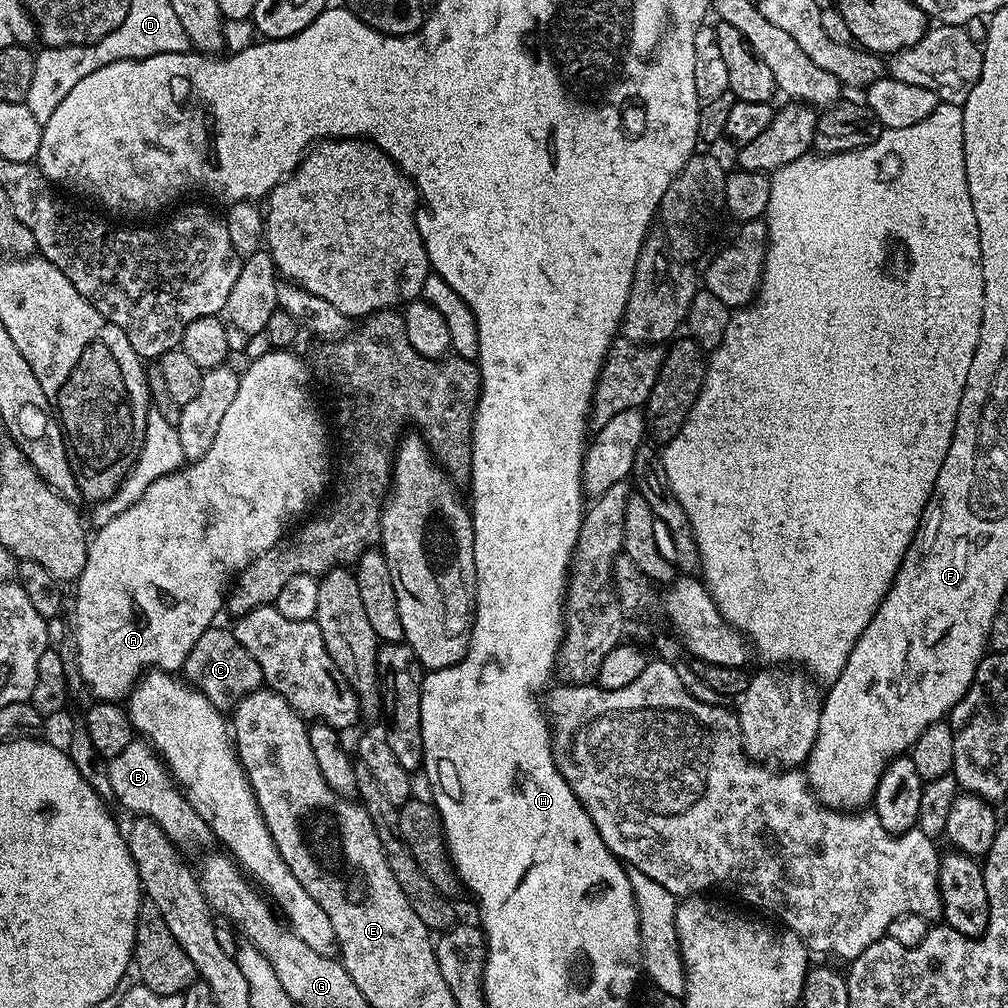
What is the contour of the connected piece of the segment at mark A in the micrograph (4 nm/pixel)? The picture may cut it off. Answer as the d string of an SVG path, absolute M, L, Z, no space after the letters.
M271 350L270 352L262 355L257 360L251 361L247 365L248 369L243 369L240 377L240 385L238 386L238 394L234 394L234 402L230 402L230 406L226 406L226 415L222 417L222 422L218 426L218 438L214 438L214 446L210 446L210 450L206 450L206 454L202 454L202 458L191 461L187 466L181 466L176 471L166 474L162 478L158 478L152 485L146 490L146 494L142 494L142 498L138 498L138 502L134 502L134 506L130 506L126 510L122 510L122 514L105 519L104 525L97 530L96 536L91 537L88 546L88 557L86 558L86 566L82 570L80 577L75 580L74 588L76 588L76 664L80 667L80 676L84 679L84 684L90 691L96 695L97 701L110 700L113 702L120 702L127 697L128 693L136 687L136 684L140 680L140 677L144 675L146 670L159 670L161 672L171 672L173 674L179 673L184 667L186 658L190 654L190 650L194 650L194 646L198 642L198 638L202 638L202 634L206 629L213 627L215 618L226 604L226 593L229 591L230 585L235 581L237 575L242 570L246 570L246 566L253 564L258 557L266 550L270 550L274 547L279 540L283 540L286 535L286 529L288 523L291 522L295 516L300 516L308 508L308 503L311 500L316 500L324 492L324 487L329 487L330 484L330 472L328 476L328 432L324 429L324 420L320 417L318 409L312 405L312 396L308 393L308 368L304 365L304 360L300 356L295 356L295 351L292 350Z

